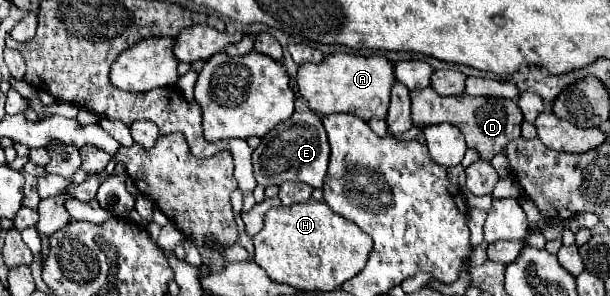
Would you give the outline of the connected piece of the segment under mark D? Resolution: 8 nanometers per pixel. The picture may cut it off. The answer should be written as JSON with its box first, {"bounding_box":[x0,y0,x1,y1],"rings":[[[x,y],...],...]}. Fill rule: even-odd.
{"bounding_box":[410,89,522,159],"rings":[[[416,89],[410,93],[412,99],[412,119],[416,127],[434,125],[434,123],[452,123],[456,125],[464,137],[466,145],[482,159],[492,159],[494,155],[502,153],[506,145],[520,137],[520,123],[522,123],[522,111],[516,101],[512,99],[496,99],[496,97],[470,97],[466,93],[454,95],[454,97],[442,97],[434,93],[434,89]]]}

